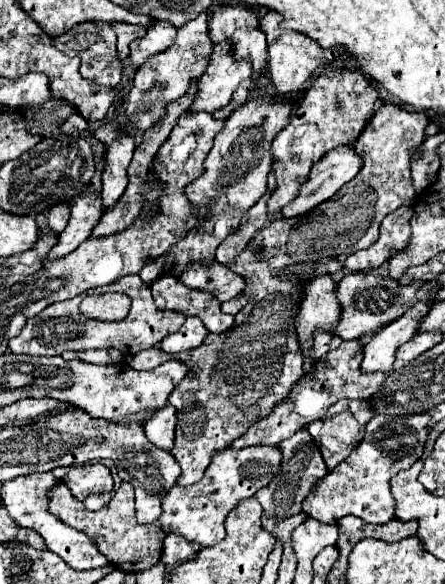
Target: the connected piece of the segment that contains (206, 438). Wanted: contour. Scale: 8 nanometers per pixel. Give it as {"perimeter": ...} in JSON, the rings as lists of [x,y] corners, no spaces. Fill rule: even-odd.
{"perimeter":[[[390,103],[380,107],[354,145],[362,159],[358,175],[312,211],[294,219],[272,221],[260,229],[248,243],[246,253],[236,259],[232,269],[244,275],[246,287],[242,293],[248,297],[248,303],[234,317],[232,329],[226,329],[226,333],[208,333],[198,349],[174,355],[178,361],[194,365],[194,373],[178,383],[168,403],[176,407],[178,417],[176,445],[172,449],[182,467],[178,485],[198,481],[214,451],[230,447],[252,423],[282,403],[290,387],[300,381],[304,371],[294,319],[300,311],[304,287],[310,277],[342,271],[350,253],[368,249],[378,239],[380,223],[388,213],[414,203],[416,191],[410,179],[410,157],[422,145],[426,125],[426,113],[404,111]]]}

